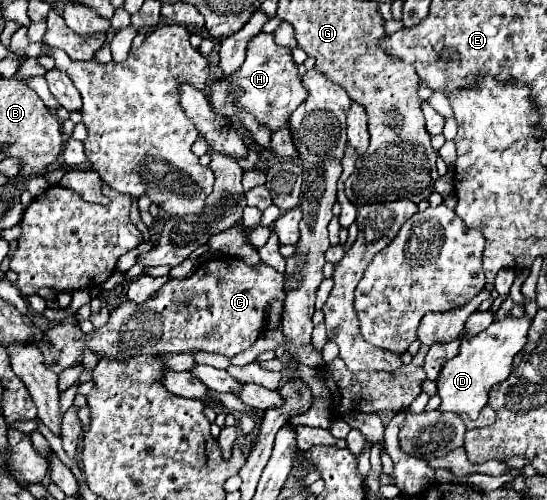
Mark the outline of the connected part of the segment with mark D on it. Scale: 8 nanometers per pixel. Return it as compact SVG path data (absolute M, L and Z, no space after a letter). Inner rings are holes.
M504 317L500 321L494 321L486 331L478 333L476 337L462 339L460 353L444 363L444 369L440 371L440 377L436 381L438 397L442 399L438 411L454 411L458 415L466 413L470 419L476 419L482 407L488 403L490 389L508 379L512 371L512 359L526 343L528 327L528 317Z

